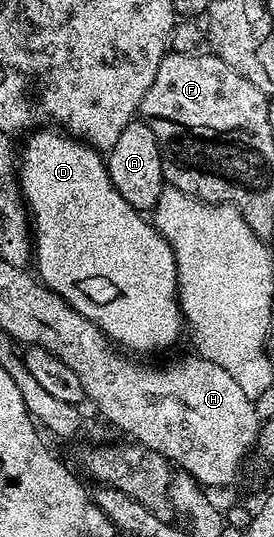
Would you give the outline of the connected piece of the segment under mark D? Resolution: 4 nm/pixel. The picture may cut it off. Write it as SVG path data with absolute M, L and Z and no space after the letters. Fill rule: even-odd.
M54 130L43 131L34 138L35 140L27 146L26 153L23 156L21 153L20 156L20 187L28 205L29 215L32 217L32 260L35 265L38 263L37 279L62 298L68 306L72 306L72 310L76 310L88 322L97 326L119 349L130 354L138 354L134 352L162 352L165 348L172 347L177 342L178 335L184 332L182 309L178 307L178 271L172 246L143 213L128 206L128 202L120 198L120 190L112 186L103 153L98 149L82 143L81 140L69 134L59 134Z

